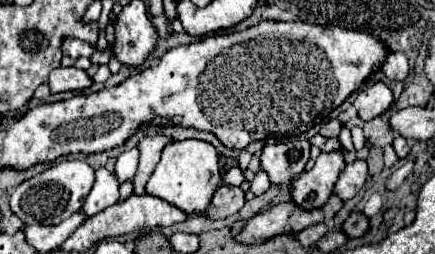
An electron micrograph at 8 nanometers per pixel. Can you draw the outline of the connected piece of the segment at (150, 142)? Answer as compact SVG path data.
M155 134L155 136L145 136L141 138L139 142L139 152L141 152L141 158L139 158L139 168L137 168L137 174L133 178L133 184L135 184L135 194L145 194L145 184L151 176L151 172L155 170L159 158L161 158L161 152L167 144L171 144L173 138L171 136L163 136L163 134Z

